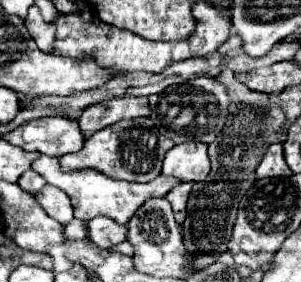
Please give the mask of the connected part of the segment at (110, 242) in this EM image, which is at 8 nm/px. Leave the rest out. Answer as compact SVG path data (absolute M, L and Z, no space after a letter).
M93 217L87 221L87 239L101 249L109 249L127 237L127 225L117 225L109 217Z

